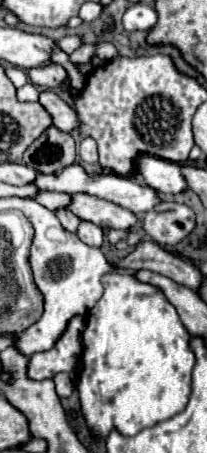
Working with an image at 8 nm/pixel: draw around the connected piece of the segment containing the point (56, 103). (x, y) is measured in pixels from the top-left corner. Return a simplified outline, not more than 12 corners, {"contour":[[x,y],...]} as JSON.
{"contour":[[40,93],[40,103],[60,131],[80,127],[78,113],[56,93]]}

